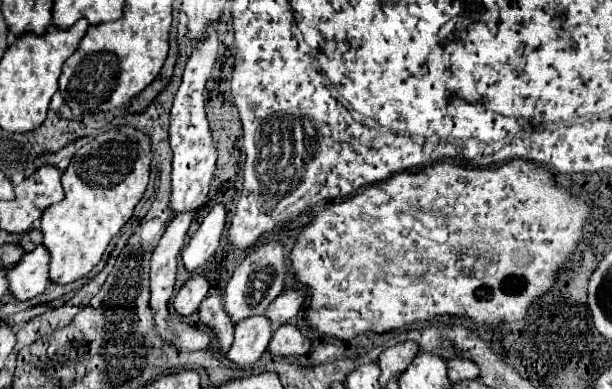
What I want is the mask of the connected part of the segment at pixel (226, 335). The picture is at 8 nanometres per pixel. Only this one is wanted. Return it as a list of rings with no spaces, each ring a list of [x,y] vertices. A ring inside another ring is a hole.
[[[223,291],[209,295],[201,307],[199,307],[199,317],[201,323],[213,329],[217,337],[217,347],[221,353],[227,353],[231,343],[233,343],[233,333],[235,333],[235,323],[229,317],[229,313],[223,309]]]

